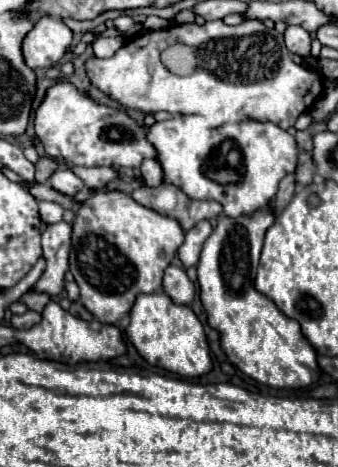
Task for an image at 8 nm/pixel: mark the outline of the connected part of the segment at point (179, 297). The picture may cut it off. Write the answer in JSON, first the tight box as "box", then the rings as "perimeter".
{"box":[163,266,195,304],"perimeter":[[[167,266],[163,276],[163,292],[175,304],[191,304],[195,298],[195,284],[187,278],[185,270],[179,266]]]}

